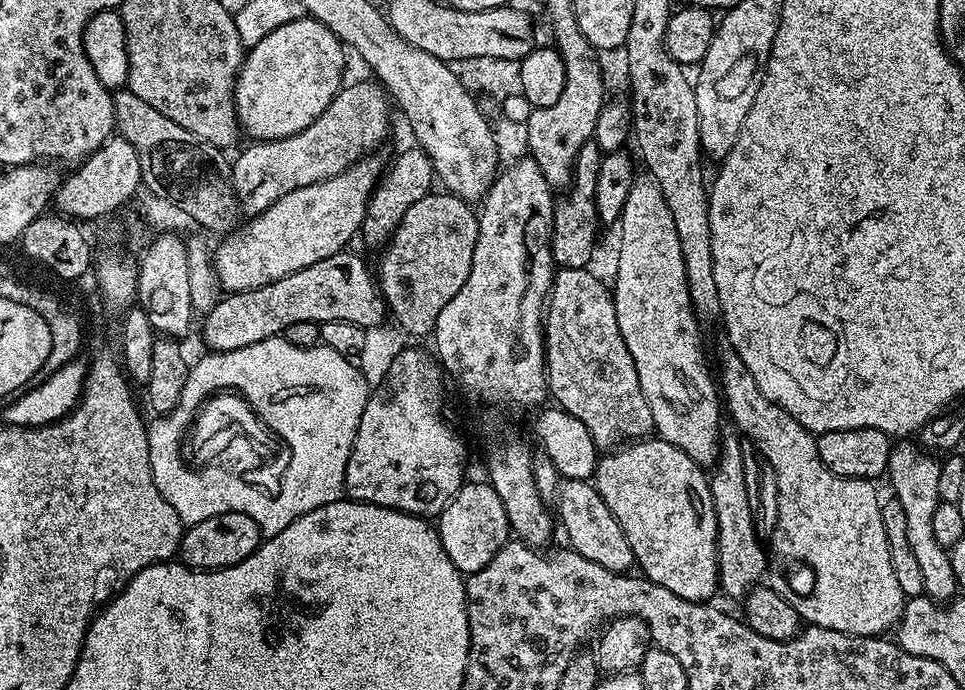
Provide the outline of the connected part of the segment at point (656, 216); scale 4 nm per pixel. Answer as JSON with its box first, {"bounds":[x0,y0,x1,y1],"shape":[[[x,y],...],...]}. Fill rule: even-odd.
{"bounds":[612,176,722,465],"shape":[[[644,176],[637,177],[618,223],[622,226],[622,245],[618,274],[612,283],[615,314],[630,358],[634,358],[634,370],[638,370],[642,394],[646,394],[646,402],[650,402],[650,414],[654,414],[655,435],[670,442],[670,446],[678,446],[682,454],[690,454],[696,464],[715,465],[716,457],[720,455],[722,398],[718,393],[717,381],[713,373],[712,376],[708,373],[708,364],[704,361],[701,325],[690,302],[685,262],[674,216],[655,181]]]}

